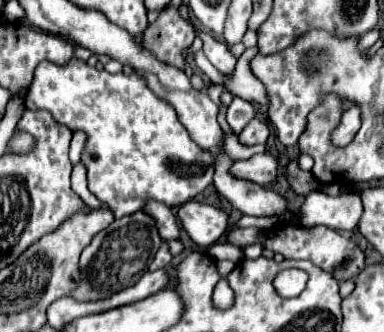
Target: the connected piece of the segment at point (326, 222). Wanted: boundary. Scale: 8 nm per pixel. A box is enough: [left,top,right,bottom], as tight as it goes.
[300,190,362,230]

